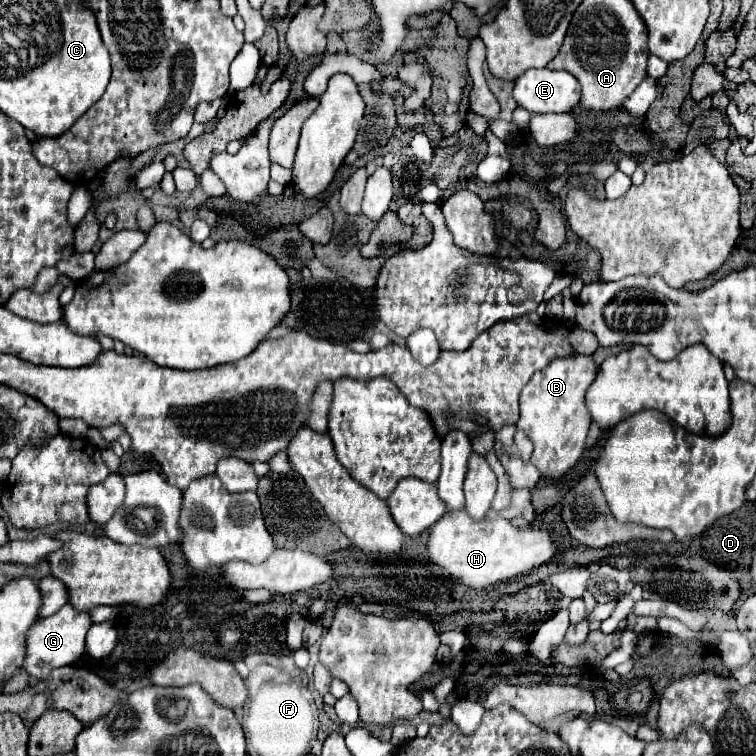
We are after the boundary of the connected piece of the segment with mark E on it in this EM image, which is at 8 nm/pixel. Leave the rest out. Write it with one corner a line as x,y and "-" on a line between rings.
528,70
514,84
514,100
530,114
564,114
578,106
580,84
564,70

